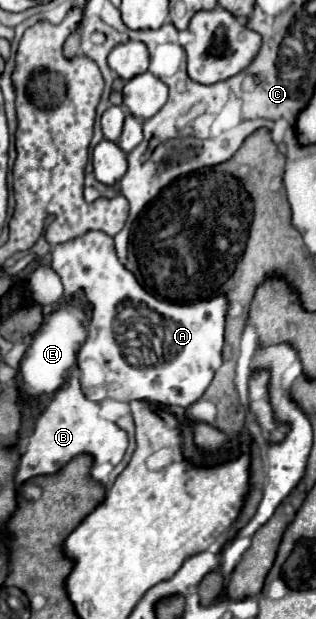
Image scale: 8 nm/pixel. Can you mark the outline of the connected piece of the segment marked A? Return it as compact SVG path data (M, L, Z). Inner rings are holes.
M91 230L53 246L51 268L63 282L63 296L83 294L89 304L87 338L77 352L81 390L89 400L147 400L187 408L203 396L223 362L225 296L193 304L157 300L119 262L113 238L101 230ZM153 312L161 316L159 328L153 328Z

